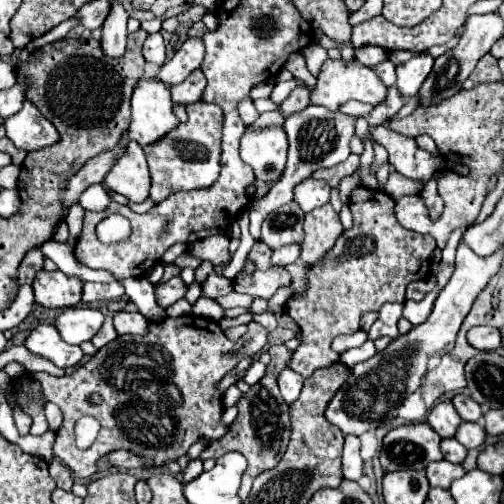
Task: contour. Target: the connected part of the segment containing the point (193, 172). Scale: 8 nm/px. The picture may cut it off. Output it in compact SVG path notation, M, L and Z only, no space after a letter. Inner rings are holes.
M198 102L186 108L190 120L180 124L164 142L156 142L156 146L146 146L144 154L148 158L152 188L150 198L154 204L160 204L174 192L190 192L200 188L210 188L220 176L220 132L222 132L222 108L218 104Z

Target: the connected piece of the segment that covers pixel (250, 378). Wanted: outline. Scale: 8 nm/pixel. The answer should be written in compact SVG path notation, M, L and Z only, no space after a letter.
M254 360L252 362L252 366L248 368L248 372L246 372L246 376L244 376L244 382L246 384L250 384L250 386L254 386L256 382L260 382L262 380L262 376L266 374L266 364L262 364L260 360Z

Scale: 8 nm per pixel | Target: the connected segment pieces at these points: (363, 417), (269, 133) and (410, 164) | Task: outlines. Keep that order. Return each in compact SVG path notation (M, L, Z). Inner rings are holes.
M460 242L456 250L456 270L450 282L438 294L428 320L420 326L414 326L408 334L400 336L398 340L390 342L384 354L376 354L370 360L358 362L352 368L352 376L328 404L328 422L338 426L344 434L360 436L386 416L396 416L396 408L400 406L400 402L420 388L420 380L426 374L428 360L432 356L444 356L454 348L454 340L462 320L470 312L472 302L476 300L480 290L484 290L488 280L500 270L500 260L502 248L488 258L480 258L466 246L466 242Z
M268 126L260 130L246 128L240 144L242 160L252 166L258 180L274 182L282 176L286 166L288 138L282 126Z
M378 126L372 130L372 138L374 142L378 142L380 146L384 146L388 150L388 160L390 164L406 178L420 182L422 186L432 178L432 174L436 170L440 170L440 166L444 168L446 162L424 152L422 148L418 148L414 138L402 136L392 132L386 126Z

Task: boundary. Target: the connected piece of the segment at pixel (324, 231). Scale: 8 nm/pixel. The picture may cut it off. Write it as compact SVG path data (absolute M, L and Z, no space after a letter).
M330 204L322 206L320 210L314 210L312 214L306 214L304 242L300 252L304 266L314 266L322 262L340 234L342 234L342 224Z

